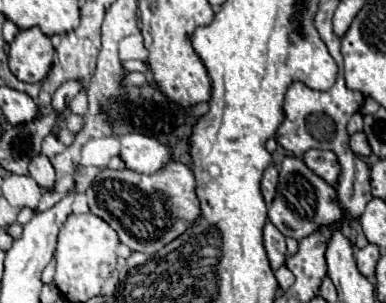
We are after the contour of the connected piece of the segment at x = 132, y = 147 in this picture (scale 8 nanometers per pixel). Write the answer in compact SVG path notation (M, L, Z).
M126 134L120 136L122 150L120 156L126 162L126 168L140 174L154 174L172 162L172 148L158 142L156 138L144 134Z

